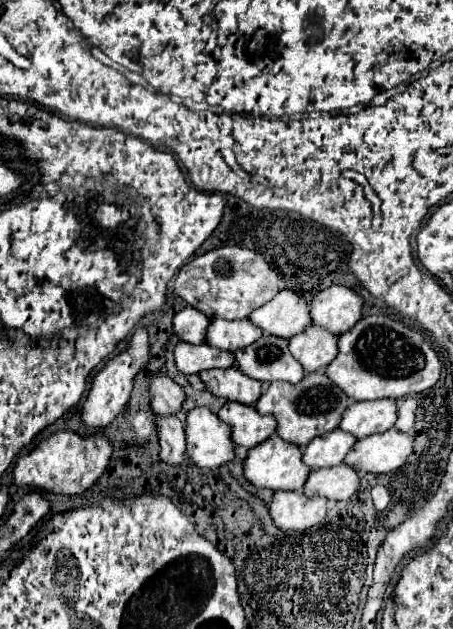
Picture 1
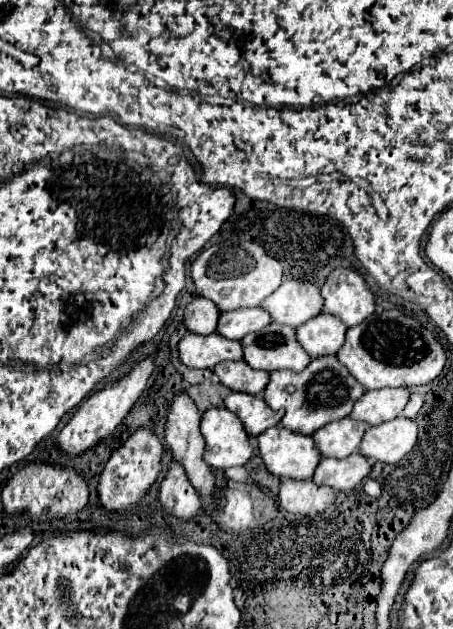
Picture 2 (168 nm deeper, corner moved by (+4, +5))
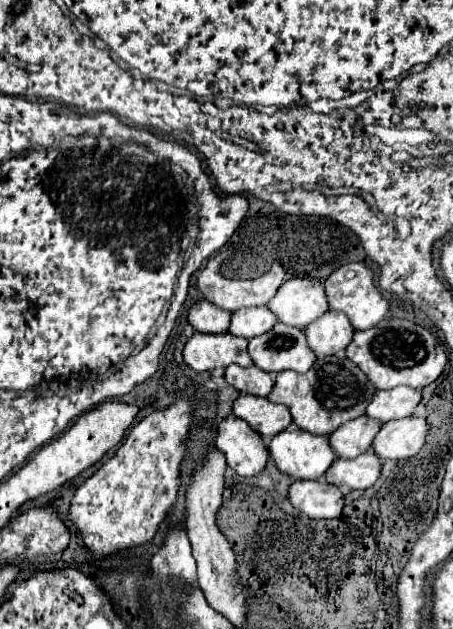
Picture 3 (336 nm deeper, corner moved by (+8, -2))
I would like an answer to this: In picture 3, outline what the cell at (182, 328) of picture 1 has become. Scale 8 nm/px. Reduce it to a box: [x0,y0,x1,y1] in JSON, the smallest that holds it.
[188,300,232,334]

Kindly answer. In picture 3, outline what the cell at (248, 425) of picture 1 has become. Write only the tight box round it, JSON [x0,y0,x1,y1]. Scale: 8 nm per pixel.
[234,394,292,442]

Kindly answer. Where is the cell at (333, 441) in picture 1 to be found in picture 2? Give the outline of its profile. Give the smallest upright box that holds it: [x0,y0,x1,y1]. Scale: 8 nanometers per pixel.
[312,417,366,459]

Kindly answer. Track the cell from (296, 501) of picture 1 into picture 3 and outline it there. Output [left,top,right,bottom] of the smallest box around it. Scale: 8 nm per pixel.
[290,480,344,518]

